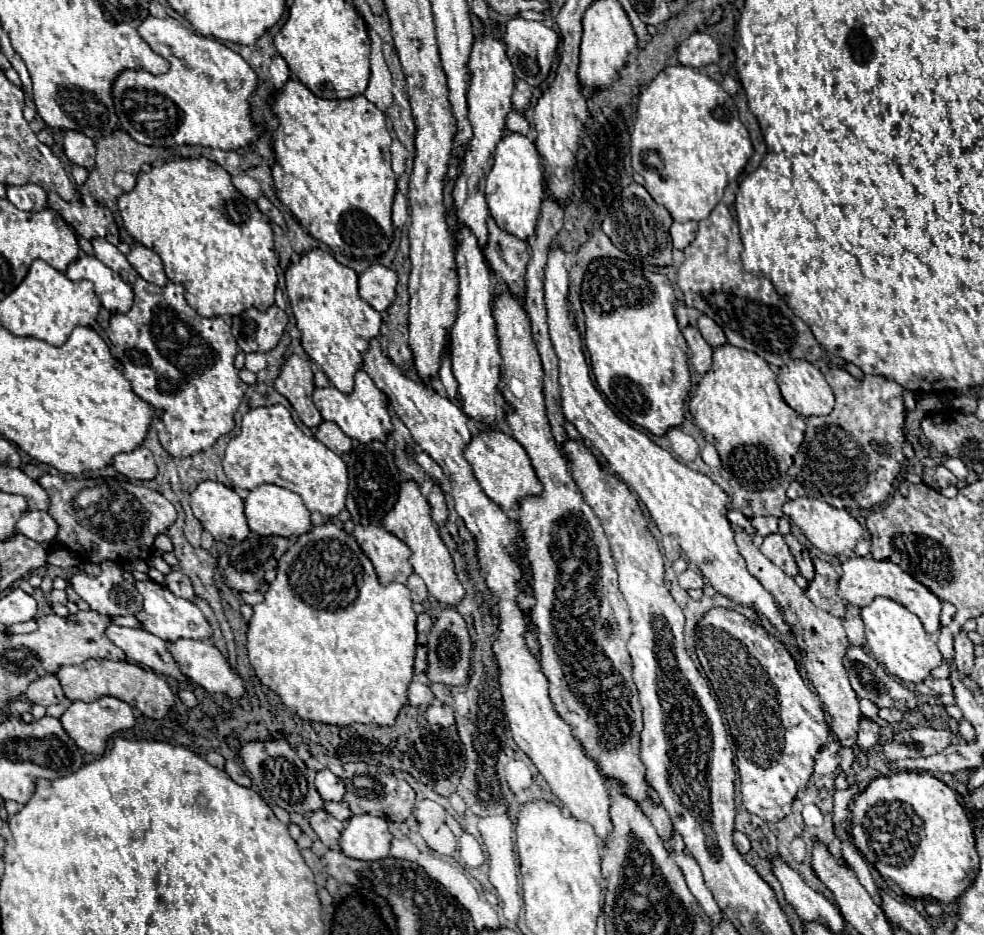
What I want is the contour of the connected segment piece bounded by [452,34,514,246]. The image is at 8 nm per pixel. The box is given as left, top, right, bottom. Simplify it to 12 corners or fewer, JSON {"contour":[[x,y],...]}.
{"contour":[[490,34],[470,54],[474,136],[454,186],[458,220],[486,244],[486,176],[512,110],[514,68]]}

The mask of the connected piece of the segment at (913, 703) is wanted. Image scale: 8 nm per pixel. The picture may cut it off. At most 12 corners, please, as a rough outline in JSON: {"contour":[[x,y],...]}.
{"contour":[[860,646],[844,668],[858,698],[914,710],[916,694]]}

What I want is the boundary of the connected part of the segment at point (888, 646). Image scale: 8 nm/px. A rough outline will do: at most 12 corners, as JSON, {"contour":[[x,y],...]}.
{"contour":[[890,598],[862,608],[866,642],[892,676],[920,684],[942,656]]}

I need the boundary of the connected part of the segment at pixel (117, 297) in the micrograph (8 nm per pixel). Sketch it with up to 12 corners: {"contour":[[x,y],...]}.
{"contour":[[80,256],[70,280],[90,280],[102,306],[126,314],[132,288],[98,258]]}

